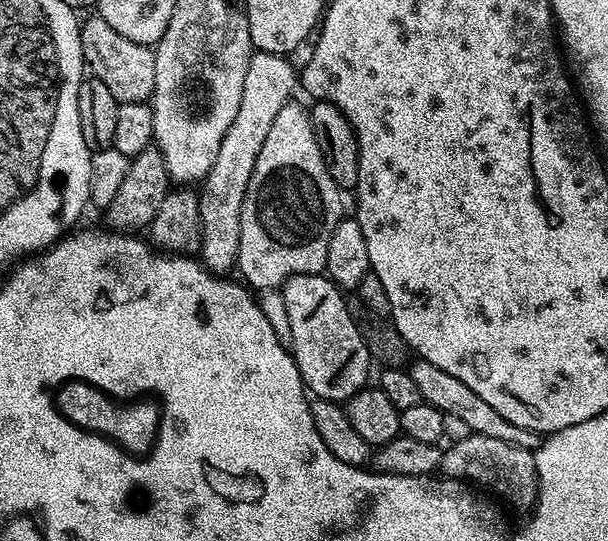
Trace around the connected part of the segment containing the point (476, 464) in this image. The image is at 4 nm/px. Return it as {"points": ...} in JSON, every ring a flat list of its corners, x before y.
{"points":[[472,433,466,439,453,441,443,450,440,469,443,476,467,479,477,486,489,485,504,501,516,509,528,511,536,504,536,454,531,449,506,443,502,439,490,439,490,435]]}

